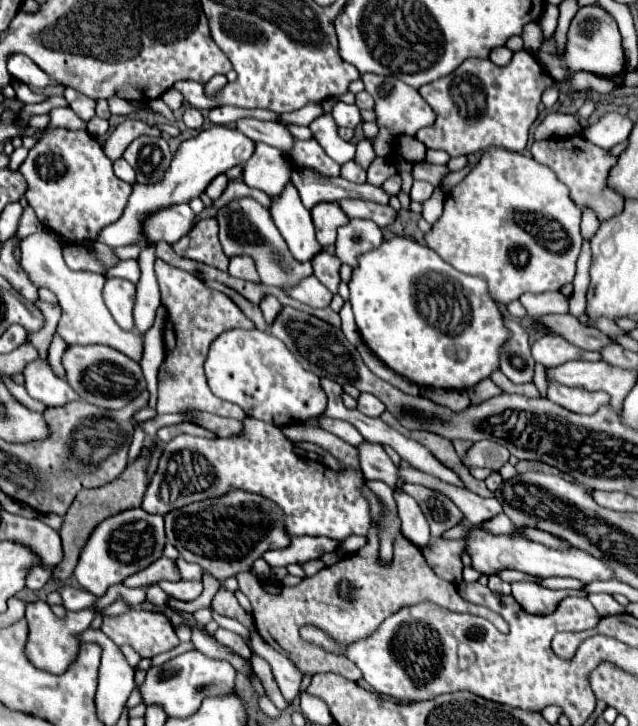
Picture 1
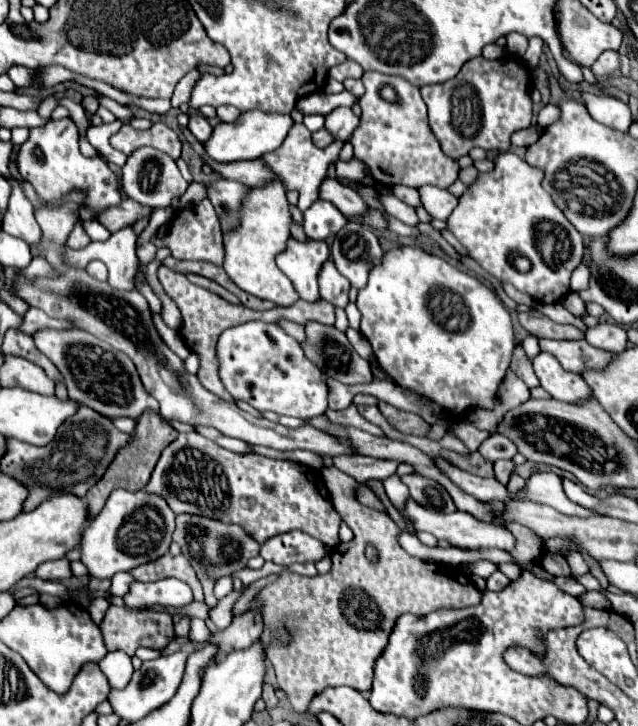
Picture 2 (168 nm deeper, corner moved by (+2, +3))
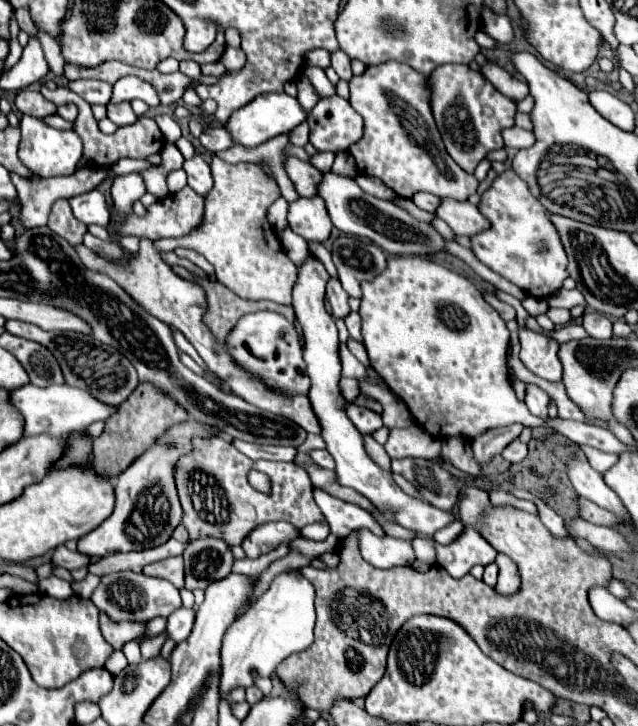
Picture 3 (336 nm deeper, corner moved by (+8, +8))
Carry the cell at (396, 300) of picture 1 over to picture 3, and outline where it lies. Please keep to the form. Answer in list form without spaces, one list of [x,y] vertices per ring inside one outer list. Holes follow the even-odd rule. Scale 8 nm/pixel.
[[[389,257],[387,271],[377,279],[363,283],[361,319],[363,319],[363,343],[369,353],[371,367],[389,385],[389,389],[405,401],[417,425],[421,425],[433,437],[465,437],[477,439],[495,427],[507,427],[511,423],[523,423],[539,427],[543,421],[533,417],[525,403],[519,403],[515,389],[509,381],[507,349],[509,331],[499,313],[485,303],[481,291],[461,277],[459,273],[433,263],[425,257]]]

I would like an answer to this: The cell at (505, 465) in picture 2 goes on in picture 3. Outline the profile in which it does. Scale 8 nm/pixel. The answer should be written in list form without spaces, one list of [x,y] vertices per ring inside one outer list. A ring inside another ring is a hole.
[[[513,441],[511,445],[505,447],[503,451],[503,457],[511,463],[519,463],[527,457],[527,443],[521,443],[521,441]]]

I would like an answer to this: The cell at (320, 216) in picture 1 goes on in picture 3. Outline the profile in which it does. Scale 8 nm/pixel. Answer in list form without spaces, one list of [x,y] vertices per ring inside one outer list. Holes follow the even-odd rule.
[[[321,197],[291,201],[287,207],[287,221],[291,231],[301,235],[305,241],[323,243],[333,229]]]

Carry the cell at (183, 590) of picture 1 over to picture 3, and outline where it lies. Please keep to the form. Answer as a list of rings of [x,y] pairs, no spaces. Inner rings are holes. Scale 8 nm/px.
[[[133,571],[103,575],[101,583],[91,595],[91,601],[111,621],[137,621],[137,623],[147,623],[155,617],[169,617],[175,609],[181,607],[179,589],[175,585],[171,585],[165,579],[157,579],[143,573],[133,573]]]

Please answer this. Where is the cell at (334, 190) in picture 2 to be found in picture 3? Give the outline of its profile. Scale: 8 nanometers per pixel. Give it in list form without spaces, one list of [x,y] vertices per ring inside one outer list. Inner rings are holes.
[[[287,157],[285,159],[285,171],[289,179],[295,185],[295,191],[299,197],[313,197],[317,191],[317,185],[321,183],[321,173],[307,161],[301,161],[297,157]]]

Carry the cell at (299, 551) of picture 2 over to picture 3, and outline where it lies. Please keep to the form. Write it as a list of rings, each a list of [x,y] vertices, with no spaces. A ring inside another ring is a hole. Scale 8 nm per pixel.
[[[273,521],[273,523],[265,523],[265,525],[259,525],[257,529],[253,529],[253,533],[249,533],[249,537],[245,537],[241,547],[249,559],[255,559],[255,557],[275,549],[281,541],[295,539],[297,535],[299,535],[299,531],[293,525],[289,525],[285,521]]]

